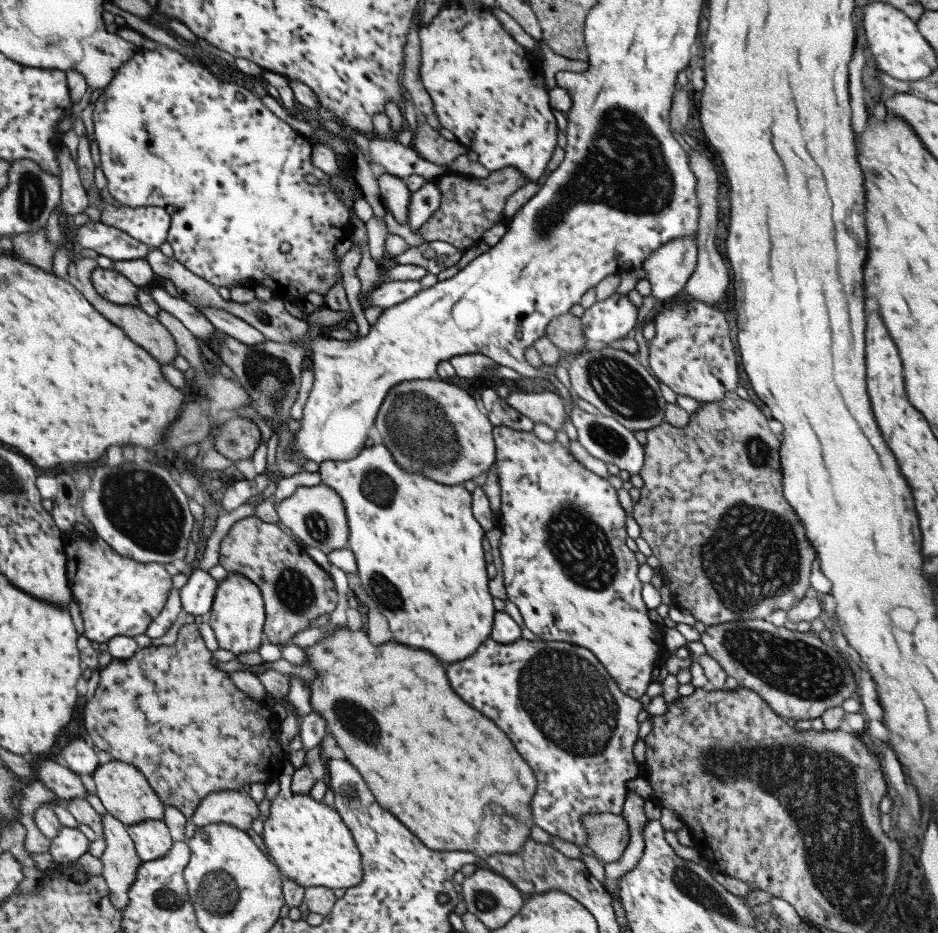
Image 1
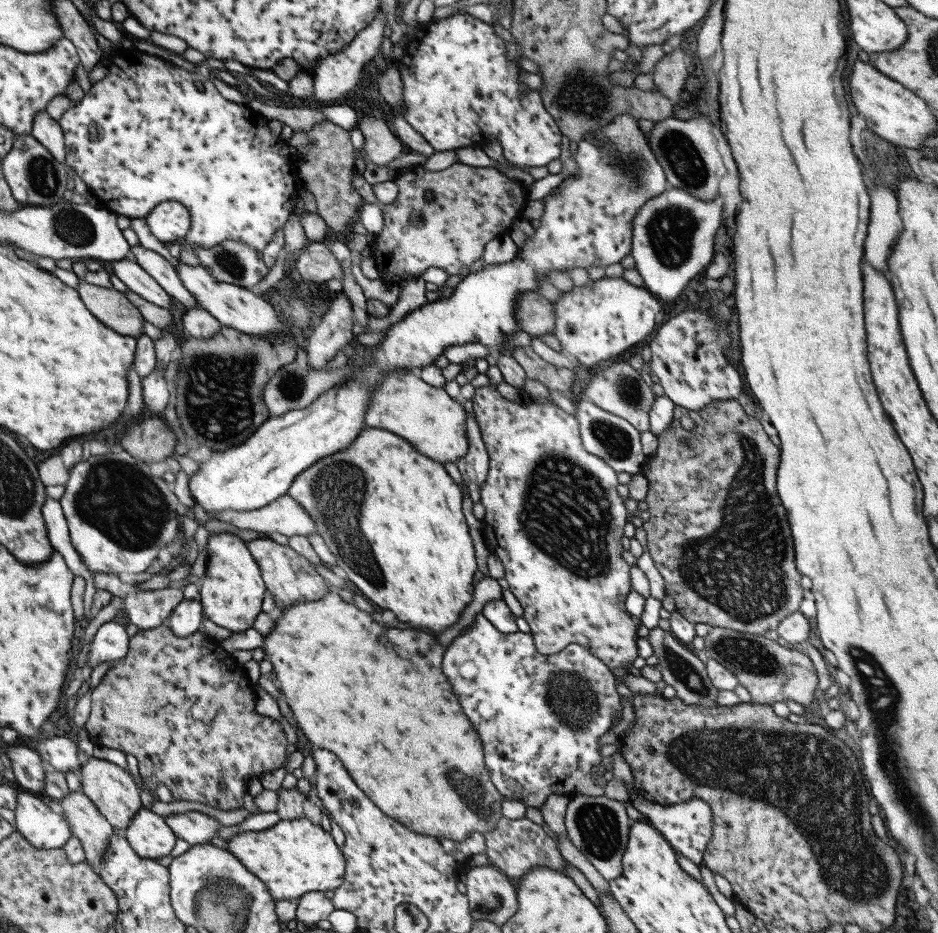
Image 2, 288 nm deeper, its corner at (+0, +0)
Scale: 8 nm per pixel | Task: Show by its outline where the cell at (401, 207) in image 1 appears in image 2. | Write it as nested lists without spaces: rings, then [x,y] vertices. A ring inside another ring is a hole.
[[[363,116],[359,118],[359,126],[363,132],[365,144],[361,146],[361,154],[369,158],[375,166],[381,168],[393,168],[395,160],[403,156],[403,142],[393,136],[385,124],[385,120],[377,120],[373,116]]]

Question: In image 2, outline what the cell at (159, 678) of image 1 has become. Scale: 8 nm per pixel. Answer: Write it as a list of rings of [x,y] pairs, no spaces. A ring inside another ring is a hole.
[[[163,624],[161,628],[139,630],[131,636],[125,658],[113,662],[91,690],[91,714],[85,722],[85,732],[93,746],[133,756],[147,790],[155,792],[157,784],[165,784],[173,802],[189,800],[219,810],[235,810],[243,806],[241,798],[247,794],[245,782],[253,776],[261,778],[267,772],[279,770],[289,746],[279,722],[259,716],[253,706],[253,684],[247,680],[243,668],[231,660],[231,652],[207,638],[205,632],[175,636]],[[219,782],[223,782],[223,790],[219,790]]]

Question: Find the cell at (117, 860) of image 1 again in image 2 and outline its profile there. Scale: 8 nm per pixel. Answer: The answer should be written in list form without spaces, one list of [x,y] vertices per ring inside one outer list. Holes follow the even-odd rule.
[[[69,792],[63,800],[59,800],[59,804],[63,808],[73,838],[81,840],[85,862],[91,868],[103,866],[111,838],[115,836],[115,828],[81,792]]]

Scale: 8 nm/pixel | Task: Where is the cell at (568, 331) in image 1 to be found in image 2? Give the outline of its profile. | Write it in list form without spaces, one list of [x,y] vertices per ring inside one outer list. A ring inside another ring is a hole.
[[[541,294],[523,296],[517,304],[517,324],[521,332],[527,332],[531,338],[553,334],[555,320],[555,306],[551,306]]]

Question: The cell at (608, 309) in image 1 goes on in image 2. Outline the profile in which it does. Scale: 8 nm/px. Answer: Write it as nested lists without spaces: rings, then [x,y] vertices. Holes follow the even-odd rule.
[[[601,278],[561,296],[555,304],[557,320],[553,336],[577,362],[595,368],[603,360],[613,360],[617,354],[651,334],[655,328],[655,312],[659,312],[659,304],[645,288],[635,288],[623,278]]]

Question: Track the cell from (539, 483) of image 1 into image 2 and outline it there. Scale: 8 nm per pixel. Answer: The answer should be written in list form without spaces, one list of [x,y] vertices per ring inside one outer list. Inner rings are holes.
[[[491,386],[475,388],[475,396],[471,398],[471,402],[473,402],[475,420],[477,420],[479,430],[481,430],[481,438],[485,442],[485,448],[487,448],[487,454],[489,454],[489,474],[487,474],[487,480],[481,486],[481,494],[479,494],[479,502],[485,506],[485,516],[481,520],[483,538],[485,538],[485,544],[491,550],[491,554],[497,556],[501,560],[503,568],[505,568],[503,578],[507,580],[509,590],[513,592],[513,596],[517,598],[517,602],[523,608],[523,618],[531,628],[529,634],[533,636],[535,650],[541,652],[543,656],[549,656],[549,654],[561,652],[567,644],[581,644],[587,652],[597,656],[613,672],[613,676],[621,684],[625,684],[625,680],[631,676],[627,672],[627,668],[631,668],[635,658],[637,658],[635,642],[639,640],[637,638],[637,628],[641,628],[641,620],[625,610],[625,600],[631,592],[631,566],[627,566],[621,558],[621,552],[623,552],[621,538],[623,538],[623,526],[627,524],[629,516],[627,516],[627,510],[623,506],[623,498],[617,496],[617,492],[615,492],[615,486],[619,484],[617,482],[617,472],[613,468],[609,468],[599,456],[593,456],[583,448],[581,438],[579,438],[577,418],[565,414],[561,408],[557,408],[557,404],[535,404],[535,402],[529,402],[527,406],[513,404],[513,402],[501,398],[499,392],[493,390]]]

